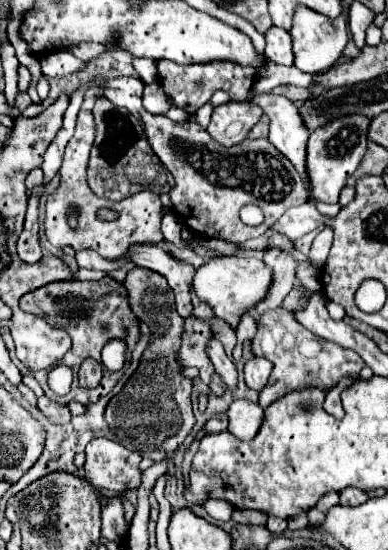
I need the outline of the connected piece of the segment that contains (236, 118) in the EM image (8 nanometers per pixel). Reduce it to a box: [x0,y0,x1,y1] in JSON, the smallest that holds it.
[207,102,261,146]

